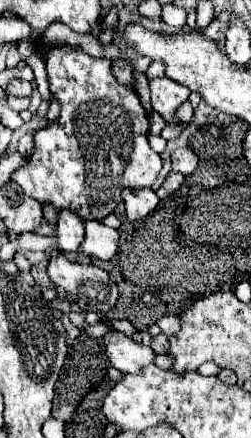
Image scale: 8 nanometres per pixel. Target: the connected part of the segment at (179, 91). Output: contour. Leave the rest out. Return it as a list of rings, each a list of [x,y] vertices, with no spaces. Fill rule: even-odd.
[[[169,77],[153,79],[151,83],[151,105],[165,119],[165,123],[181,123],[175,119],[175,109],[187,101],[189,89],[171,81]]]

